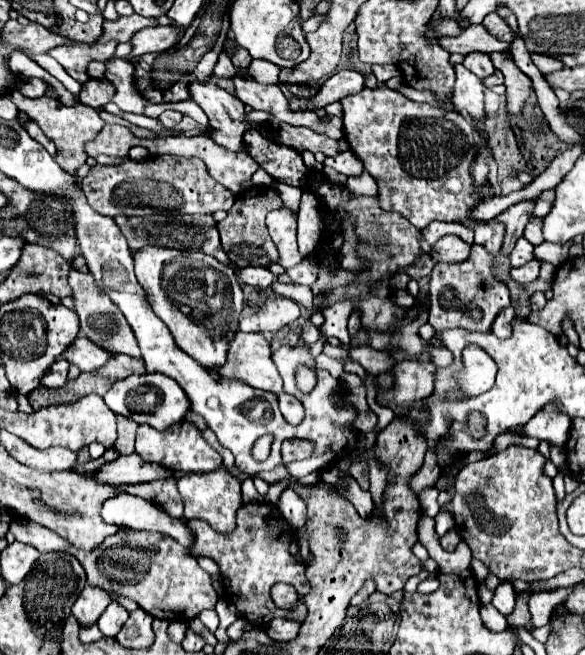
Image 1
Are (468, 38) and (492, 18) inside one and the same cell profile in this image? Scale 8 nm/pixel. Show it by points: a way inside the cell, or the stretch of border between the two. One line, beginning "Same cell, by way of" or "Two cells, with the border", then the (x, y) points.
Two cells, with the border (480, 24), (483, 27), (486, 27), (486, 30), (490, 32), (492, 36), (495, 36), (495, 39), (503, 40), (504, 42), (510, 43)

